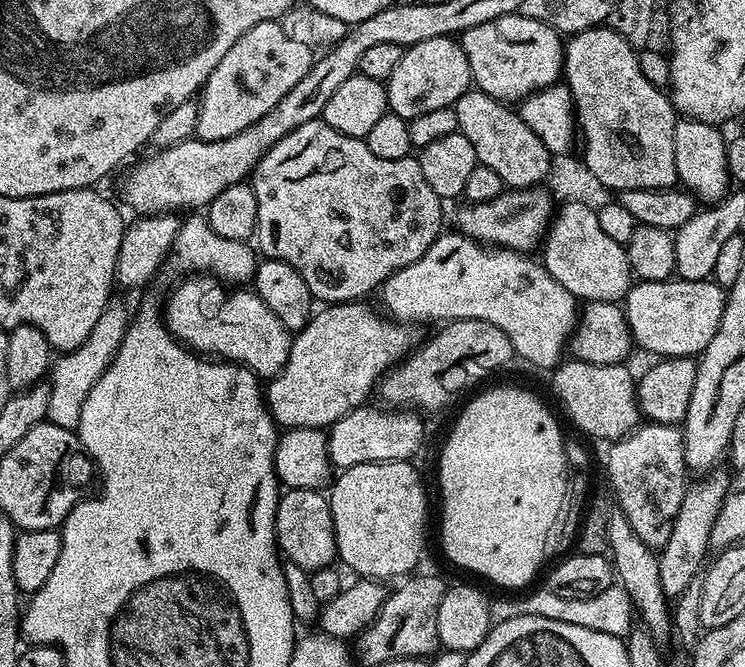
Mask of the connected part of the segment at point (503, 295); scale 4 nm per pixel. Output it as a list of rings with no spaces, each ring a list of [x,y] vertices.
[[[459,230],[445,231],[432,243],[430,250],[418,258],[418,262],[410,262],[410,266],[398,270],[384,281],[383,311],[393,321],[408,326],[412,326],[415,320],[485,320],[498,326],[498,330],[510,338],[512,351],[517,357],[529,360],[536,368],[555,369],[561,363],[565,355],[563,352],[569,347],[572,332],[576,328],[578,301],[570,294],[570,290],[566,290],[566,286],[562,286],[544,269],[543,263],[536,261],[535,264],[532,258],[511,248],[481,244]]]

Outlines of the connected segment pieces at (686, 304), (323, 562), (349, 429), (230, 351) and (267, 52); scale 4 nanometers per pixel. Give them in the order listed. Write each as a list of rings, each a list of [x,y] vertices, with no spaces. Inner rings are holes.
[[[673,278],[633,283],[622,307],[635,347],[653,352],[656,358],[699,357],[706,346],[710,346],[710,338],[714,338],[718,322],[722,322],[725,295],[725,289],[711,278],[700,281]]]
[[[315,488],[287,489],[276,507],[276,542],[279,551],[291,563],[309,570],[329,567],[337,559],[336,535],[329,497]]]
[[[361,406],[350,410],[327,429],[328,456],[337,469],[352,468],[355,464],[381,464],[395,460],[411,461],[412,455],[424,440],[424,424],[412,410],[389,410],[387,407]]]
[[[192,274],[181,280],[169,294],[168,305],[162,308],[162,319],[185,348],[209,358],[243,364],[261,378],[280,375],[290,358],[293,333],[274,318],[274,310],[255,290],[247,292],[247,287],[229,286],[207,274]]]
[[[267,20],[246,30],[246,34],[242,34],[242,38],[238,38],[238,42],[234,42],[234,46],[226,50],[226,58],[222,58],[218,66],[214,66],[214,74],[210,74],[210,78],[198,96],[200,109],[196,123],[196,136],[199,139],[221,140],[246,130],[246,126],[258,122],[258,118],[274,110],[274,106],[282,102],[284,95],[294,90],[294,86],[298,86],[302,78],[306,78],[306,74],[312,68],[314,52],[311,52],[302,41],[295,40],[282,25],[283,23]]]

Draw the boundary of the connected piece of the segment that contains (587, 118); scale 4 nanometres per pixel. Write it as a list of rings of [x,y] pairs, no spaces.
[[[597,26],[588,28],[585,32],[575,33],[564,46],[562,80],[563,83],[568,85],[568,90],[572,95],[572,106],[576,114],[576,128],[578,129],[579,139],[580,136],[584,139],[583,164],[590,170],[591,174],[598,178],[606,190],[612,191],[613,188],[613,193],[619,194],[629,192],[630,190],[654,190],[655,188],[677,187],[678,181],[676,179],[676,167],[674,166],[674,130],[676,129],[678,113],[672,107],[669,93],[664,88],[656,88],[644,77],[639,66],[637,49],[633,48],[632,44],[626,42],[611,26]]]

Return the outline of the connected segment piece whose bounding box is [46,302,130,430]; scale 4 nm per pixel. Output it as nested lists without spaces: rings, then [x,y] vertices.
[[[110,302],[102,310],[102,318],[94,322],[94,330],[73,352],[63,353],[51,365],[50,375],[46,383],[50,390],[50,402],[48,403],[47,423],[54,426],[62,426],[73,430],[79,429],[82,418],[82,402],[86,402],[86,394],[102,378],[102,374],[110,366],[114,354],[118,354],[118,346],[122,346],[122,338],[126,334],[130,323],[130,312],[116,302]]]

